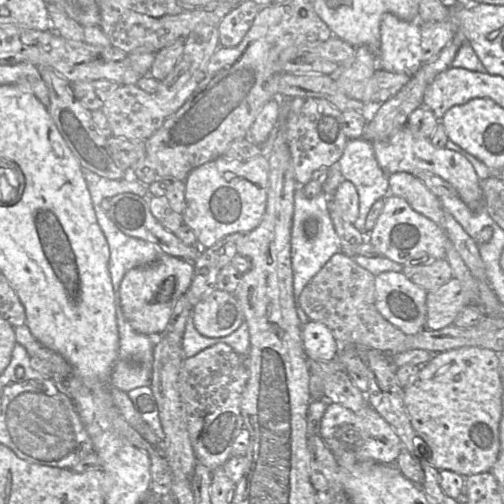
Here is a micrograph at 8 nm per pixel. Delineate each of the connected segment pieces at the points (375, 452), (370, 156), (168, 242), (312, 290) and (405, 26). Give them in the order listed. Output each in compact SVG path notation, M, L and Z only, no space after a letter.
M328 402L318 435L336 458L342 453L352 453L359 461L395 465L397 457L404 449L392 427L370 406L353 411L338 403Z
M348 140L337 166L344 180L352 182L359 195L359 215L353 225L364 235L365 221L372 205L389 193L388 175L381 169L372 142Z
M122 193L110 199L110 208L106 211L109 219L128 236L141 239L143 241L156 244L160 249L171 257L176 257L185 261L194 262L202 249L199 245L184 244L175 233L163 227L152 215L149 207L149 197L141 197L133 193Z
M334 254L298 295L297 305L308 319L326 325L340 345L367 346L384 354L401 352L407 335L393 326L375 307L375 275L358 265L353 257Z
M387 13L380 25L381 45L375 53L378 69L414 75L424 65L421 27Z

